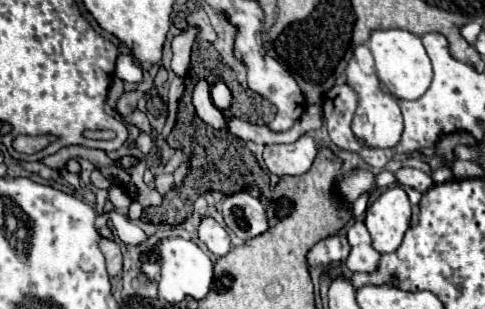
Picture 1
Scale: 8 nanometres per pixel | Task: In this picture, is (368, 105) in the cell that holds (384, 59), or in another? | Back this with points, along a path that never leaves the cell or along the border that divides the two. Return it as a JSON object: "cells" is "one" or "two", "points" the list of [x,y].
{"cells":"two","points":[[367,44],[374,57],[377,77],[380,79],[382,86],[386,88],[386,92],[389,92],[396,99]]}

